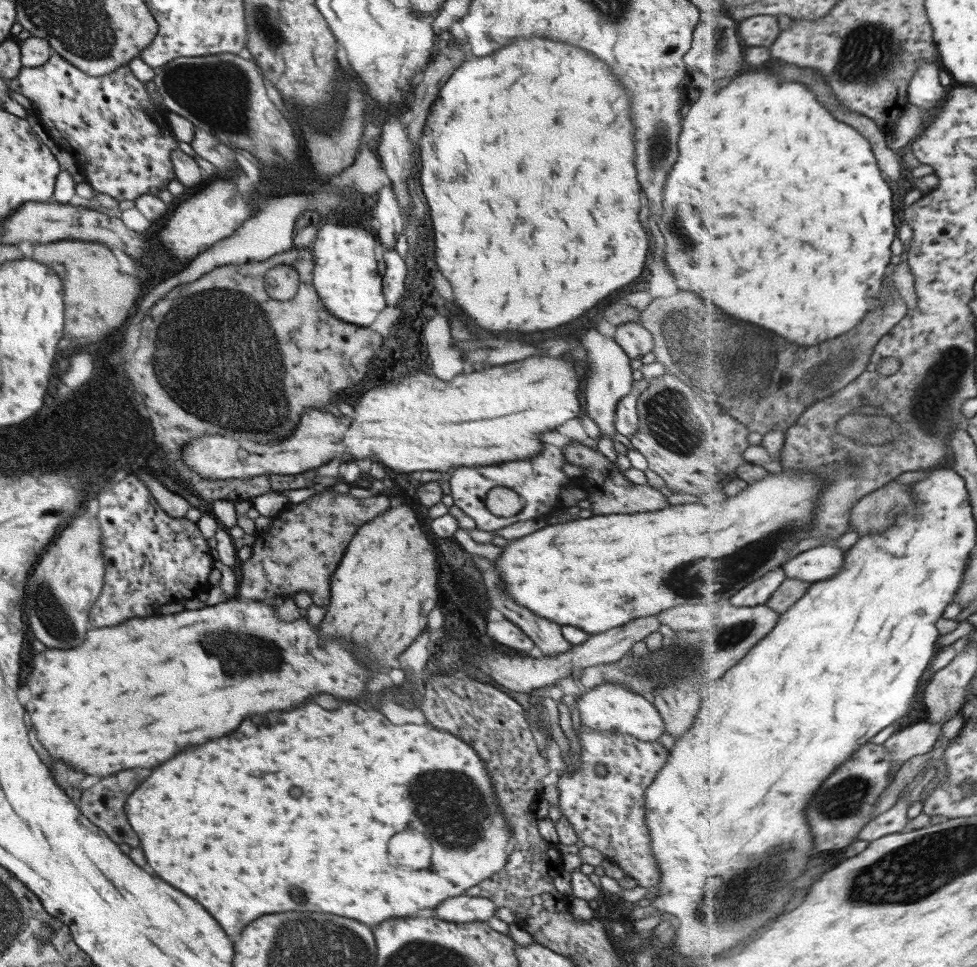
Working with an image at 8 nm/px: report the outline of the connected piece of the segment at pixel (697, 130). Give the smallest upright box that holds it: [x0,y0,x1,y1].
[656,65,898,345]

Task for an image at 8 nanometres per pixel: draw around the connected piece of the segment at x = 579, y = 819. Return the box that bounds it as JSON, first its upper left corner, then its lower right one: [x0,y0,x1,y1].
[557,724,670,888]

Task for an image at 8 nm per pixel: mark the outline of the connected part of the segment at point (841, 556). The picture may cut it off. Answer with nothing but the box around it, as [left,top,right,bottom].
[784,544,846,582]

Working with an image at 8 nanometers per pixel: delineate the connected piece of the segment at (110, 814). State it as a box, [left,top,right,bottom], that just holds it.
[79,770,140,846]

